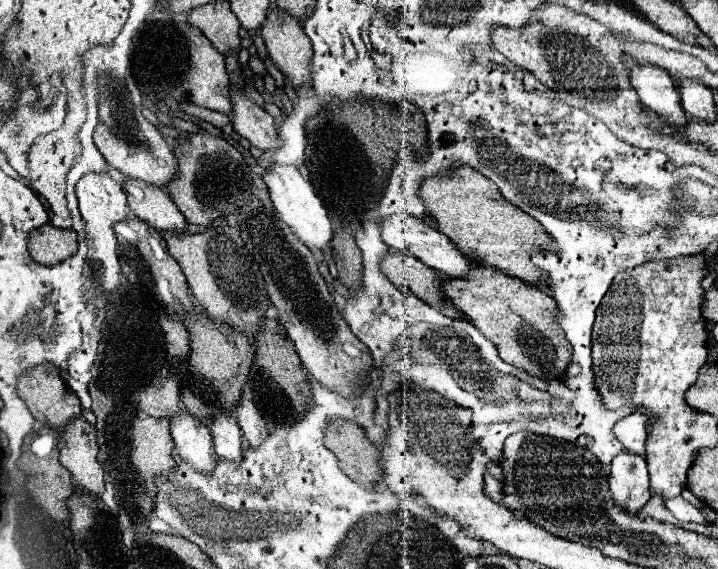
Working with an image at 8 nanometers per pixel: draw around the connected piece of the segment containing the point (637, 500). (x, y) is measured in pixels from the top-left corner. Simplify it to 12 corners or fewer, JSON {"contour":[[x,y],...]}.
{"contour":[[619,453],[611,463],[613,499],[629,513],[649,501],[643,455]]}

